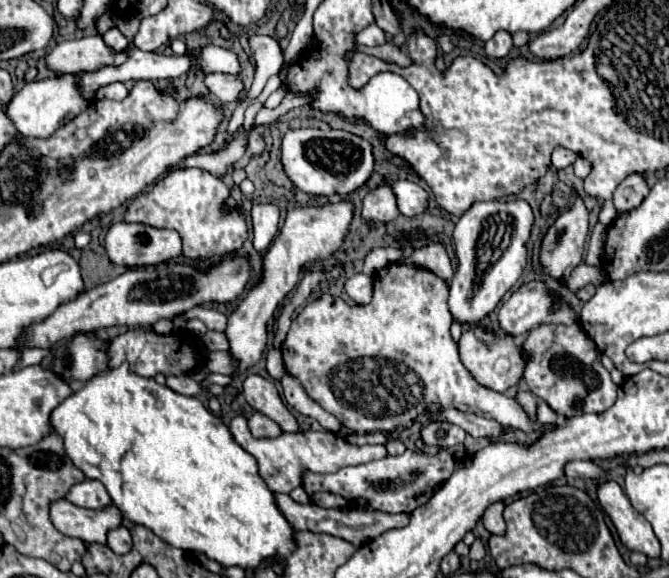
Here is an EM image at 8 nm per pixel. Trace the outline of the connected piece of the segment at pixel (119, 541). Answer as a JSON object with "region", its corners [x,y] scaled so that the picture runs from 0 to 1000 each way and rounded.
{"region":[[[181,908],[178,915],[163,919],[160,943],[163,943],[175,960],[187,960],[187,957],[193,957],[193,953],[196,953],[196,946],[199,946],[199,933],[196,933],[193,915]]]}

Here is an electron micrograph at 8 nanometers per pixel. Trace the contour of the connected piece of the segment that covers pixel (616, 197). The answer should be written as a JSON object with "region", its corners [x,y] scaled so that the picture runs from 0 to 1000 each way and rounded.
{"region":[[[955,299],[940,303],[916,334],[916,351],[919,351],[919,362],[922,362],[922,375],[937,372],[940,365],[952,362],[961,351],[967,334],[970,334],[970,324],[967,324],[964,310]]]}

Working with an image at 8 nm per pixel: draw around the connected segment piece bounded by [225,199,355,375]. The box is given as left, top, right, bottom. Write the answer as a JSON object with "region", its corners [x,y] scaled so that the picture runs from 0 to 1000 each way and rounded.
{"region":[[[522,344],[507,351],[489,351],[480,358],[441,358],[429,369],[426,389],[405,420],[393,448],[393,472],[387,490],[366,510],[357,531],[342,545],[336,580],[342,587],[342,611],[354,621],[354,645],[360,649],[369,635],[381,631],[399,593],[399,555],[408,552],[414,528],[441,500],[450,465],[465,452],[492,448],[522,407],[525,382],[531,372],[531,355]]]}

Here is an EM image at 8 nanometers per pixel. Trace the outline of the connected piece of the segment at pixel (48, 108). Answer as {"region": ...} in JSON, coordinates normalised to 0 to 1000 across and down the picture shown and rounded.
{"region":[[[85,130],[64,140],[40,144],[13,178],[10,202],[22,216],[22,223],[34,237],[73,237],[85,220],[106,209],[115,196],[121,196],[130,185],[130,171],[121,168],[115,157],[115,137],[112,130]]]}

